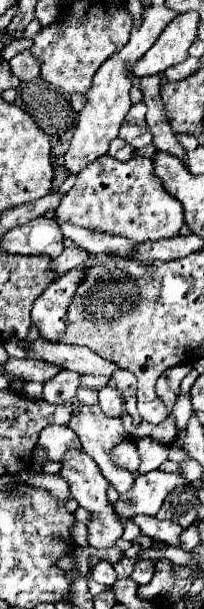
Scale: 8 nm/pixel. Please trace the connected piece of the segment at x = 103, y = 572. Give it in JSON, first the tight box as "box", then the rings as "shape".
{"box":[91,560,117,586],"shape":[[[101,560],[101,562],[97,562],[97,566],[93,566],[91,578],[93,578],[95,582],[99,582],[99,584],[109,584],[109,586],[113,586],[115,580],[117,580],[117,574],[115,574],[115,570],[113,570],[113,566],[111,566],[109,562]]]}

